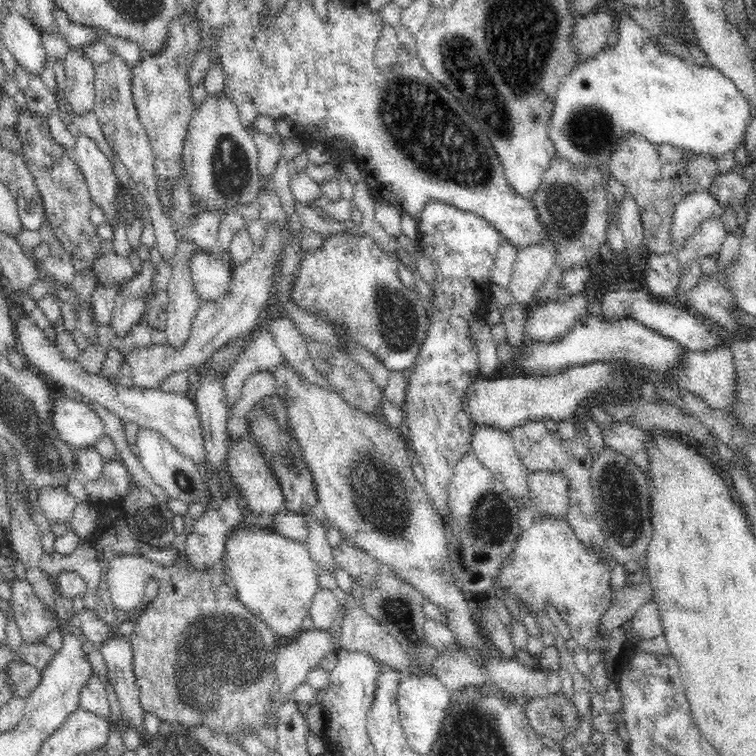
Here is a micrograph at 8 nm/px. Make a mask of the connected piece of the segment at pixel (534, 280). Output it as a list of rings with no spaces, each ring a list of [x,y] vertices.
[[[545,243],[534,244],[522,247],[515,258],[509,291],[515,302],[526,306],[555,265],[554,253]]]

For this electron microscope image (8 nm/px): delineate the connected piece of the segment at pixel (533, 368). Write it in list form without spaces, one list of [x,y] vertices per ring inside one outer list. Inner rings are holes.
[[[584,314],[576,318],[576,323],[564,334],[561,340],[545,344],[534,342],[514,352],[514,360],[510,362],[512,376],[541,379],[569,371],[577,366],[595,362],[608,363],[619,360],[624,363],[639,364],[648,370],[657,370],[661,374],[670,372],[682,354],[688,352],[674,340],[661,336],[658,332],[647,328],[632,318],[608,320],[602,316]]]

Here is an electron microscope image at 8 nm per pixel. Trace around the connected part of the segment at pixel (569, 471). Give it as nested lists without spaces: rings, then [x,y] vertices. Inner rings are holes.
[[[543,420],[530,421],[522,426],[513,428],[510,432],[515,451],[519,459],[530,471],[562,471],[568,485],[568,512],[567,521],[575,530],[576,536],[586,547],[598,547],[604,551],[605,562],[610,566],[614,562],[613,553],[606,545],[606,537],[600,530],[597,517],[597,508],[593,501],[591,487],[592,452],[586,445],[585,437],[560,438],[557,431],[547,428]]]

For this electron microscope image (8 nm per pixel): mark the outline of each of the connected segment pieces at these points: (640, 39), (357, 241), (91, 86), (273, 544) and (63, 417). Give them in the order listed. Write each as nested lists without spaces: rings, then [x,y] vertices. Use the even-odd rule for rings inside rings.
[[[623,14],[619,28],[619,39],[614,46],[606,46],[593,57],[587,57],[584,62],[581,62],[582,64],[580,64],[578,68],[574,68],[574,72],[570,72],[570,76],[564,79],[559,86],[557,97],[555,98],[554,114],[551,118],[549,130],[550,138],[553,140],[557,156],[565,156],[565,158],[576,166],[578,166],[578,164],[584,164],[585,166],[595,164],[595,166],[600,169],[600,166],[608,163],[612,148],[616,148],[616,144],[618,144],[620,136],[622,136],[622,134],[626,134],[626,132],[634,132],[654,144],[670,144],[676,147],[676,149],[688,150],[696,155],[708,156],[708,158],[712,158],[716,161],[716,158],[726,156],[728,152],[736,152],[742,142],[746,140],[748,126],[750,126],[753,116],[751,113],[750,100],[748,100],[748,98],[746,98],[742,92],[738,90],[734,81],[726,78],[726,76],[724,76],[724,74],[716,68],[698,66],[686,57],[681,58],[680,56],[677,57],[676,55],[670,55],[670,52],[662,53],[662,51],[654,45],[654,41],[650,41],[648,31],[643,29],[627,14]]]
[[[341,232],[330,235],[325,240],[325,245],[322,248],[319,248],[317,251],[306,253],[303,258],[304,260],[302,260],[300,270],[298,270],[298,274],[296,274],[296,282],[294,282],[294,290],[292,290],[291,294],[292,301],[310,313],[316,314],[319,311],[326,311],[326,313],[330,315],[329,318],[344,323],[344,325],[346,325],[346,335],[350,337],[350,341],[354,341],[354,343],[358,344],[358,346],[366,352],[372,353],[378,360],[382,361],[382,364],[384,364],[388,370],[406,373],[410,372],[417,359],[418,353],[422,350],[424,342],[426,342],[426,336],[428,336],[428,328],[430,328],[430,310],[427,302],[421,297],[418,290],[414,287],[406,287],[403,284],[397,273],[397,264],[394,257],[384,253],[378,246],[378,243],[368,234],[353,235],[352,233]]]
[[[83,46],[68,47],[62,62],[66,72],[63,92],[70,111],[77,115],[89,113],[95,105],[97,65],[83,52]]]
[[[241,525],[234,528],[226,538],[221,565],[224,566],[222,581],[232,589],[234,599],[264,621],[271,631],[287,640],[301,632],[302,619],[308,614],[313,598],[319,591],[315,562],[305,544],[280,536],[266,528]]]
[[[56,398],[54,402],[54,428],[60,440],[65,440],[69,446],[76,449],[94,447],[104,433],[104,422],[85,403],[72,401],[71,399]]]

